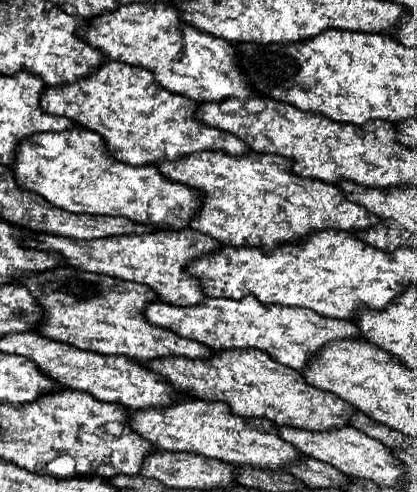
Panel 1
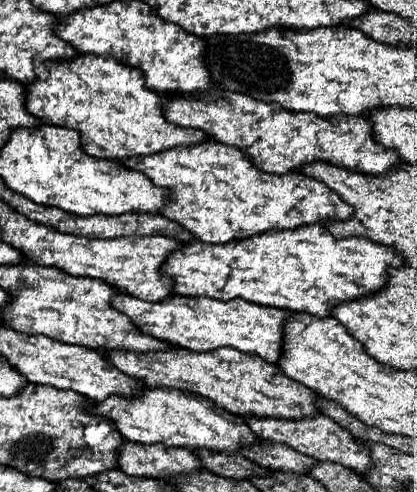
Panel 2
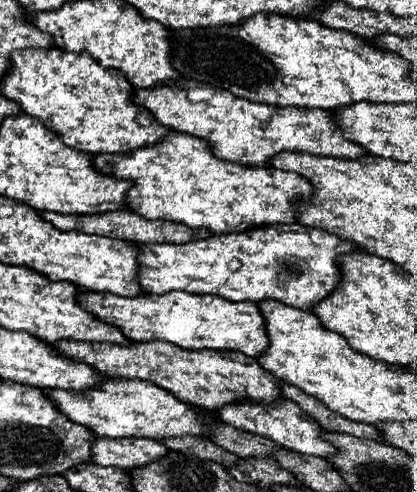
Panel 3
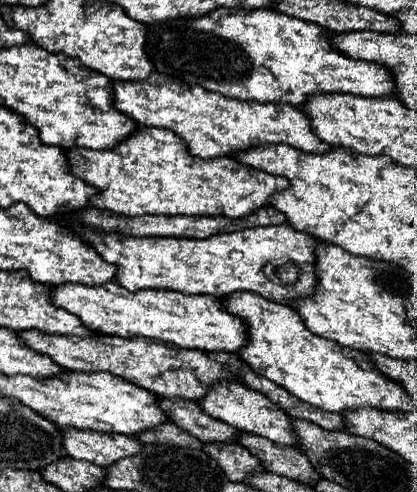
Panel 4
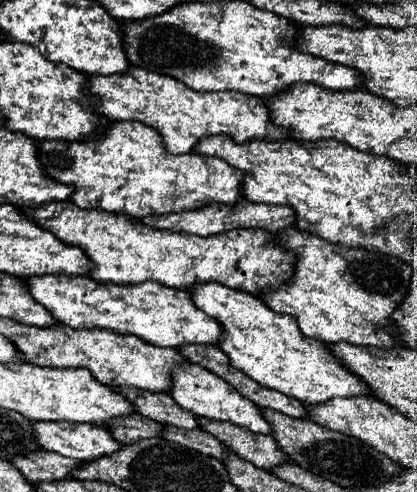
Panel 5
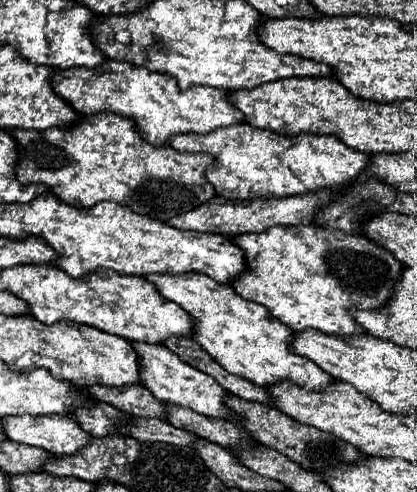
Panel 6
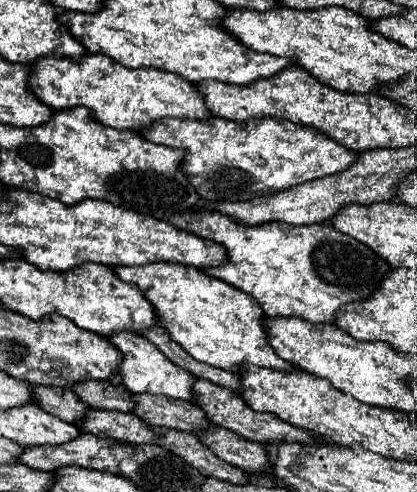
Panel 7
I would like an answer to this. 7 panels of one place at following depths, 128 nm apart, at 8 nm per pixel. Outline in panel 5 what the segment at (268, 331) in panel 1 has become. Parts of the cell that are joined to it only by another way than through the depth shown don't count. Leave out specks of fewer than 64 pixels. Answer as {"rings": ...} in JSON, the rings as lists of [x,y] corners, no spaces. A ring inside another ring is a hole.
{"rings":[[[30,276],[26,282],[32,298],[42,304],[54,320],[70,328],[108,328],[118,334],[134,334],[154,346],[218,344],[220,324],[196,308],[184,290],[164,288],[154,280],[120,288],[90,280],[88,276]]]}

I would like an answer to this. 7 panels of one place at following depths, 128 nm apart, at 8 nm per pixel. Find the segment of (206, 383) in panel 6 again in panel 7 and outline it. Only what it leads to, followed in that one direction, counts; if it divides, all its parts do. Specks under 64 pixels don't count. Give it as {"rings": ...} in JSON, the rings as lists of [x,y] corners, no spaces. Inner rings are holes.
{"rings":[[[118,332],[118,334],[108,336],[108,340],[122,352],[122,362],[118,364],[118,374],[122,378],[122,384],[130,392],[152,392],[152,394],[172,396],[172,398],[180,398],[180,400],[192,398],[192,384],[196,378],[190,372],[168,362],[168,358],[164,358],[154,348],[152,342],[148,342],[146,338],[134,334],[134,332]]]}

